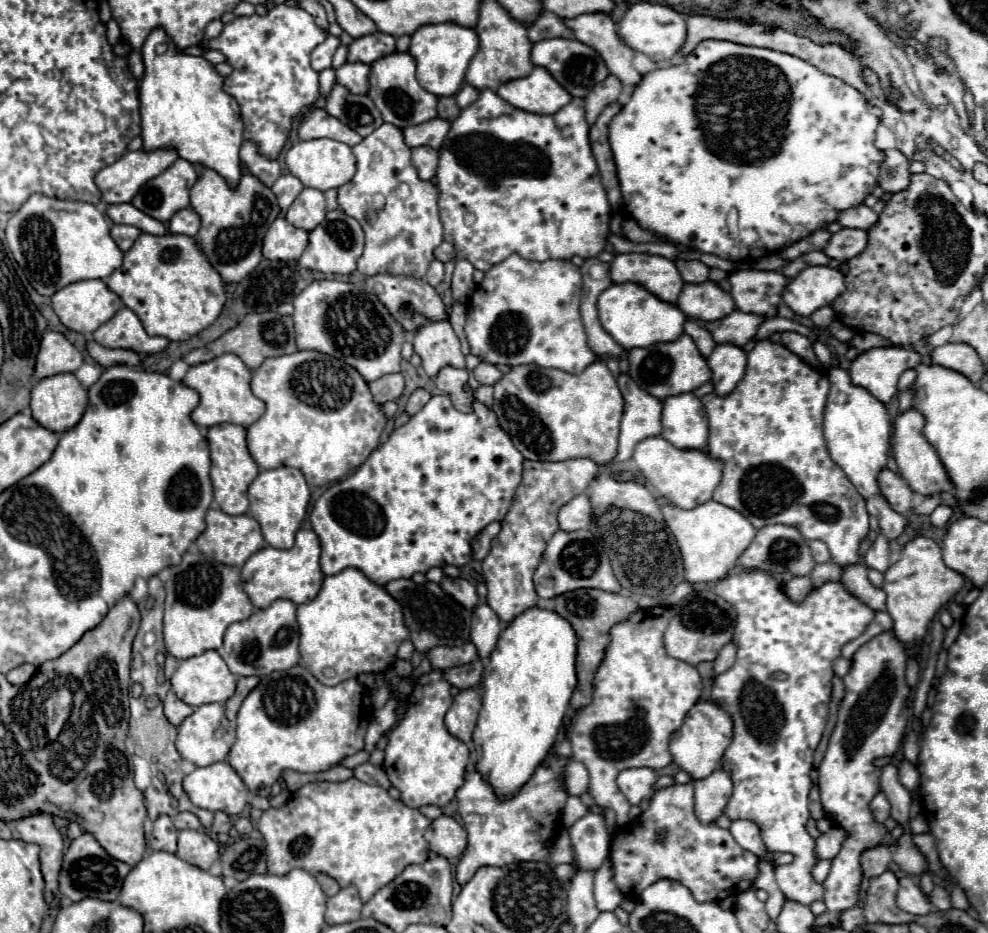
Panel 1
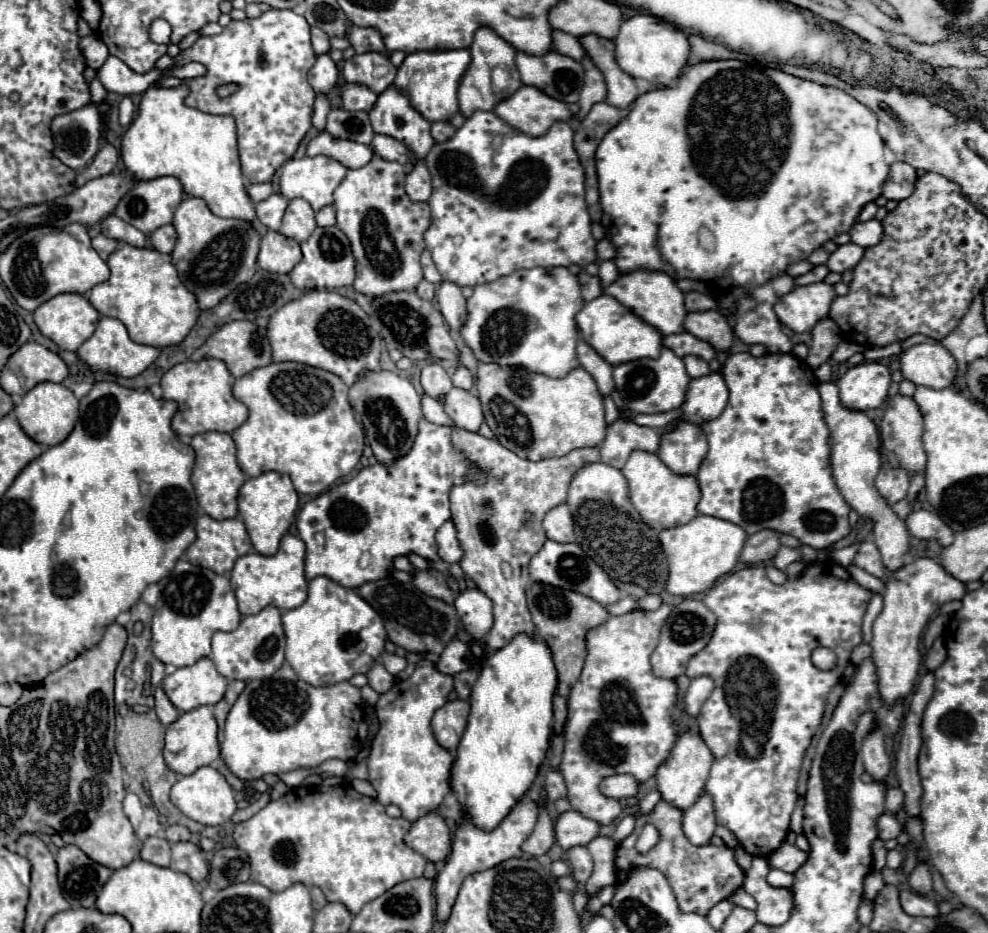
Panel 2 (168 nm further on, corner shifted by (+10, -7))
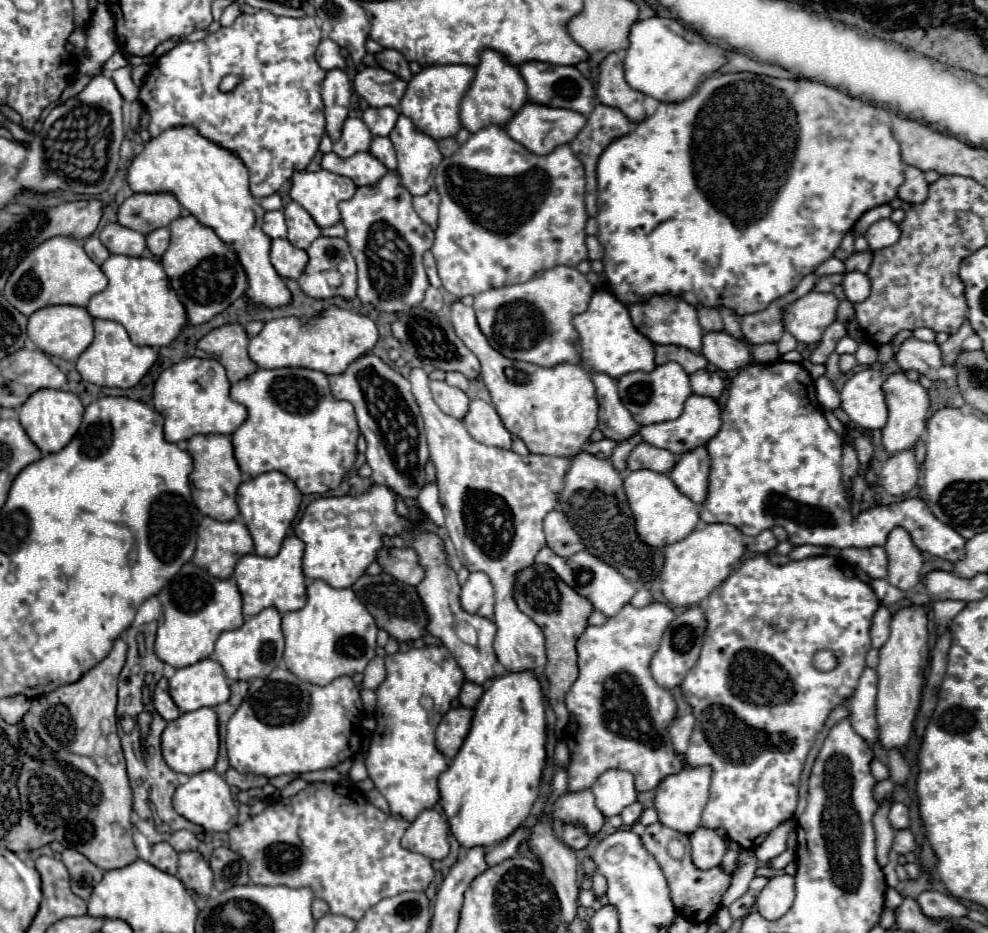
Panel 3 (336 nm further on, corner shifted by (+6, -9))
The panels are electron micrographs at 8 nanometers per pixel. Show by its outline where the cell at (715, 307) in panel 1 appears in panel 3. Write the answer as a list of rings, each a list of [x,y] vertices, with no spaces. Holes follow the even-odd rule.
[[[706,332],[702,336],[702,354],[710,364],[724,372],[746,368],[752,358],[746,342],[730,336],[728,332]]]

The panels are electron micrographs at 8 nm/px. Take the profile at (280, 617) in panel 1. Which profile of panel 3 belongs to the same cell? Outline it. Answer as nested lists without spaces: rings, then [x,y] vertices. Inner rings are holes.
[[[264,608],[260,614],[248,618],[242,628],[222,632],[216,642],[216,660],[222,664],[230,680],[254,680],[268,676],[276,666],[282,664],[284,636],[282,636],[282,616],[276,608]]]

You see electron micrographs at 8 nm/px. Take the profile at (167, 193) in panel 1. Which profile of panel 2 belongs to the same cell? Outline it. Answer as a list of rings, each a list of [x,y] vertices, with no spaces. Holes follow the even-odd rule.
[[[172,176],[138,182],[118,202],[114,214],[144,234],[150,234],[172,222],[174,210],[182,202],[182,196],[182,186]]]

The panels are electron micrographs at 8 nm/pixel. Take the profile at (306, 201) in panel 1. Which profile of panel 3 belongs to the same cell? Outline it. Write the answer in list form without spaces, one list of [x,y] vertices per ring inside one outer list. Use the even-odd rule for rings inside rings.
[[[290,202],[284,208],[284,214],[286,214],[288,242],[292,246],[306,250],[322,234],[318,224],[312,220],[312,216],[298,202]]]

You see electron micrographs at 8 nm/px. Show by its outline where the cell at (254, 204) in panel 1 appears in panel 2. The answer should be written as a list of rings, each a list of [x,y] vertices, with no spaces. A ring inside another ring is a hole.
[[[184,198],[174,212],[172,226],[178,234],[176,246],[170,254],[172,264],[178,270],[180,282],[196,296],[200,310],[216,306],[236,286],[254,276],[260,236],[248,222],[218,218],[210,214],[206,202],[200,198]]]

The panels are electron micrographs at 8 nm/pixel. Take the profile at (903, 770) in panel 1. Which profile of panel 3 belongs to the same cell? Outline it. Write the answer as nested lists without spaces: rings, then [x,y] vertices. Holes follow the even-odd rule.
[[[894,802],[890,806],[890,812],[888,812],[888,820],[890,824],[894,826],[894,830],[900,830],[900,828],[908,828],[910,824],[910,814],[908,814],[908,806],[902,804],[902,802]]]

